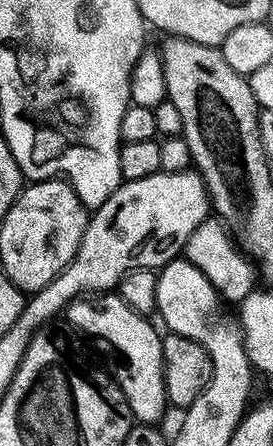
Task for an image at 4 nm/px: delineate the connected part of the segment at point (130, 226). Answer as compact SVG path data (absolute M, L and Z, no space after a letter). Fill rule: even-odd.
M195 171L146 175L146 179L124 181L88 219L88 229L74 259L47 289L31 294L24 302L20 317L39 330L56 312L85 291L112 291L125 273L133 269L159 271L184 252L184 244L196 228L209 220L208 188Z

